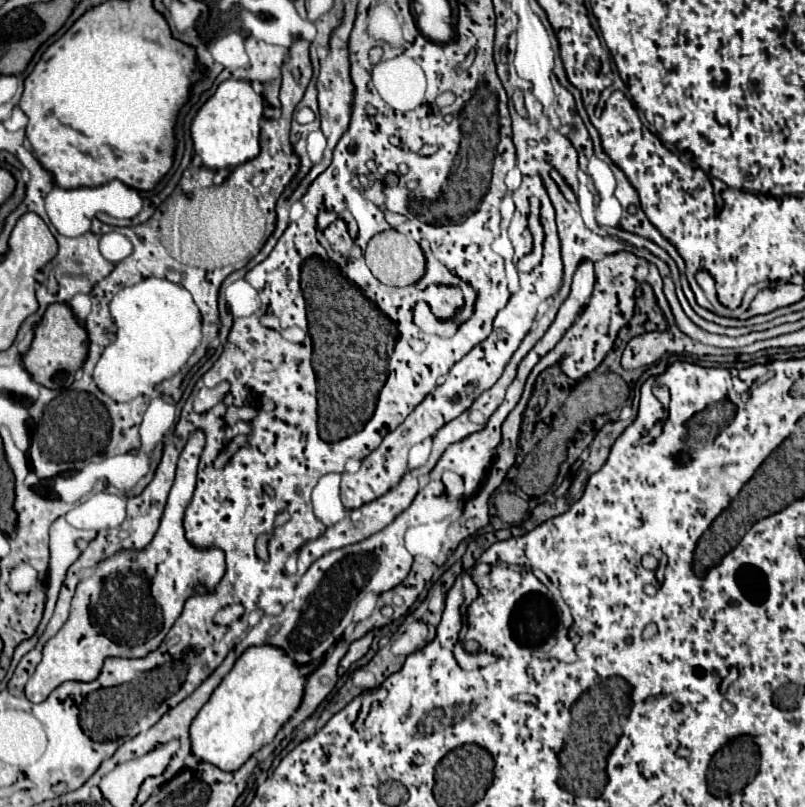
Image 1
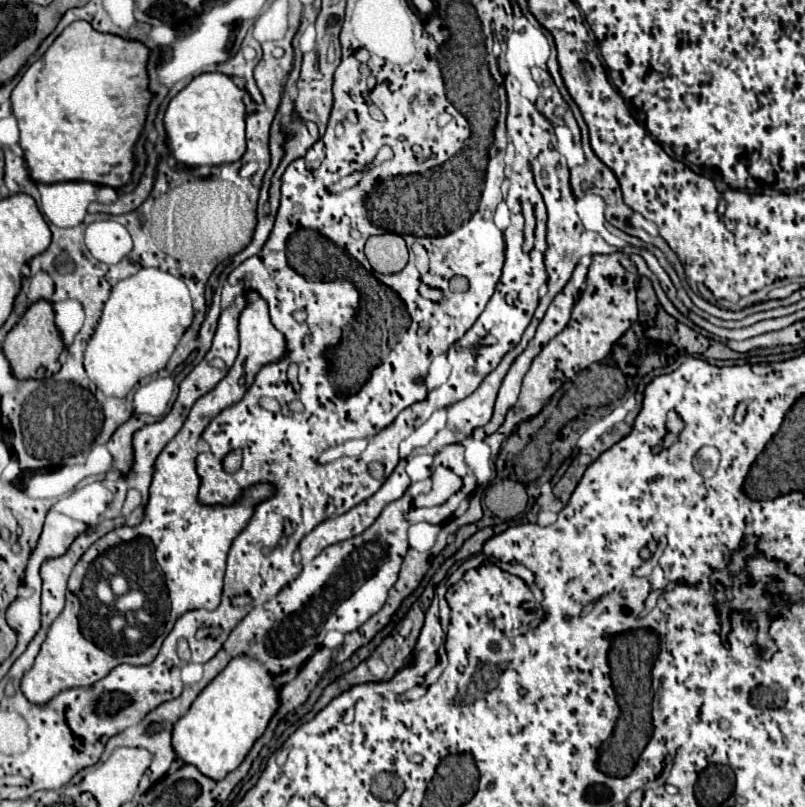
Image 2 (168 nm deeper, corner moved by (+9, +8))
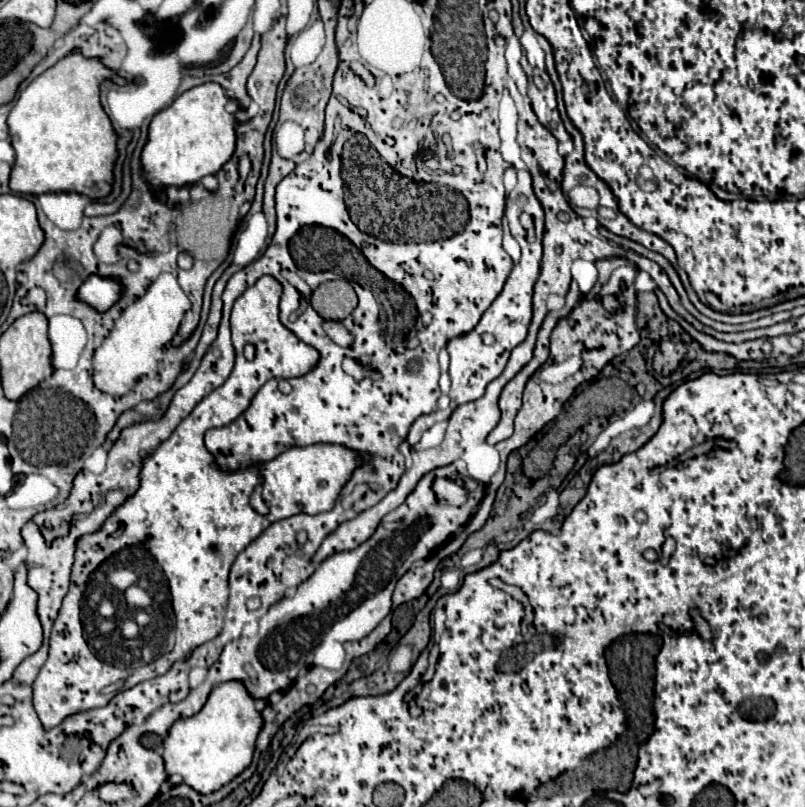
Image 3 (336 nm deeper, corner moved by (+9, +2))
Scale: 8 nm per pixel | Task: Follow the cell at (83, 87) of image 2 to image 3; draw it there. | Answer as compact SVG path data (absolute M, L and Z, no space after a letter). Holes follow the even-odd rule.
M72 52L62 58L56 66L34 78L28 88L20 94L8 116L8 132L16 160L8 186L18 194L46 194L46 192L76 192L92 200L100 200L112 190L112 170L116 162L116 132L112 130L110 118L100 106L100 82L112 78L116 84L124 84L120 76L110 72L100 60L88 60L80 52Z

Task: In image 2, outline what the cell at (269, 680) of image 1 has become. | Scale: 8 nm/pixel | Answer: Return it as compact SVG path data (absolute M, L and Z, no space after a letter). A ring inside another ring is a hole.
M248 654L232 658L232 662L198 694L190 710L174 724L172 744L178 760L182 760L184 764L194 764L202 774L206 774L212 780L222 780L228 772L240 766L244 756L250 752L252 744L264 734L278 706L280 706L280 690L274 684L274 676L268 674L268 670L260 666L260 662L248 658Z

